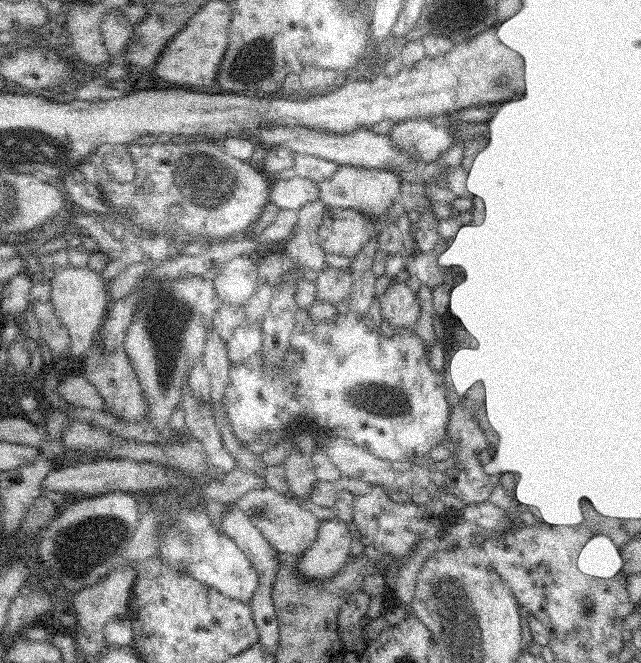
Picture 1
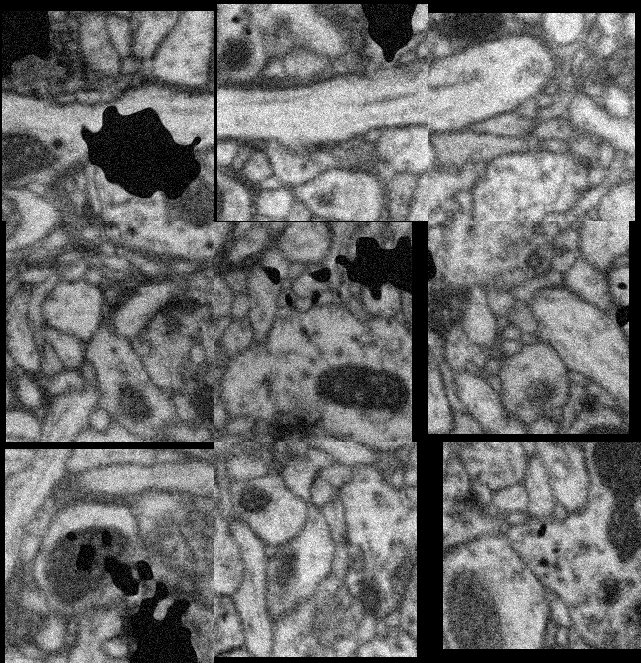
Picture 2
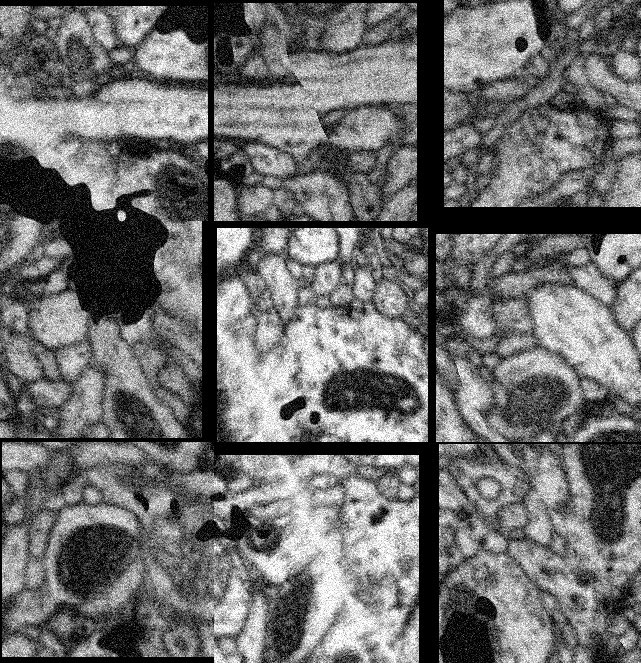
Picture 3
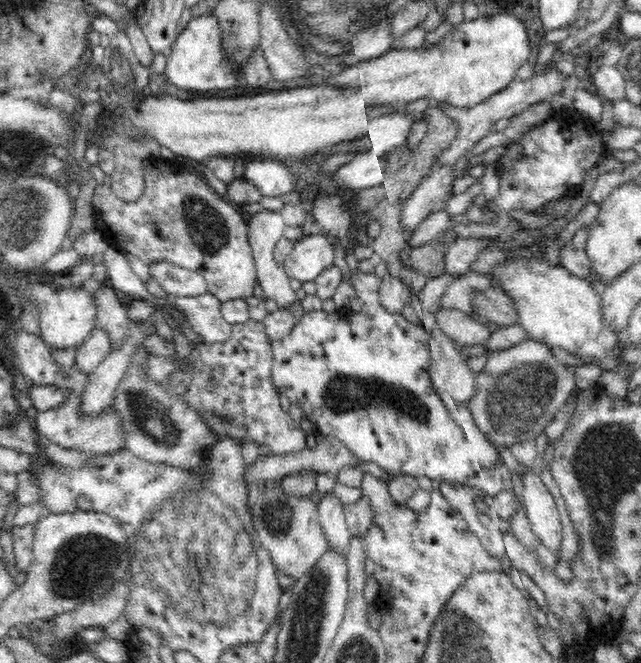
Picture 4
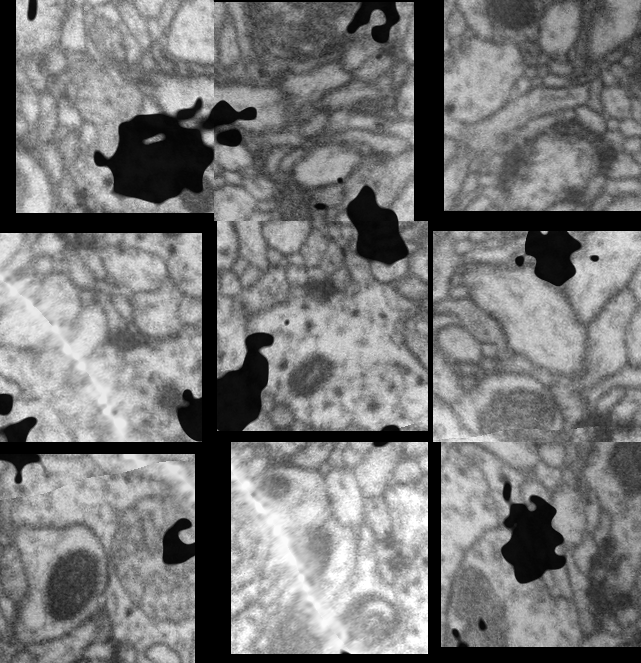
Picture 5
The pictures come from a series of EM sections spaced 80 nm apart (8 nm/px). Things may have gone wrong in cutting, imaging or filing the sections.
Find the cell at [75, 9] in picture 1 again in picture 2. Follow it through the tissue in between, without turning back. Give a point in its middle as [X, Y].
[96, 46]

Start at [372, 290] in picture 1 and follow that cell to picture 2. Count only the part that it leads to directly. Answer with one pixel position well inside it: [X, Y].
[356, 198]

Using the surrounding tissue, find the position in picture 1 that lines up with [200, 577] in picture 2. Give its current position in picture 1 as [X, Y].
[195, 568]

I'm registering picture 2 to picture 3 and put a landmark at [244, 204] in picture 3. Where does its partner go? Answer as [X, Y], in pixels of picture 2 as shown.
[255, 211]

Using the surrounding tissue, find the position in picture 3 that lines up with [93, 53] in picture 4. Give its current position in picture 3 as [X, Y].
[44, 41]

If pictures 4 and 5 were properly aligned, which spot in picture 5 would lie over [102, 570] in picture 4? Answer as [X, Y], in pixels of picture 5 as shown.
[91, 587]

